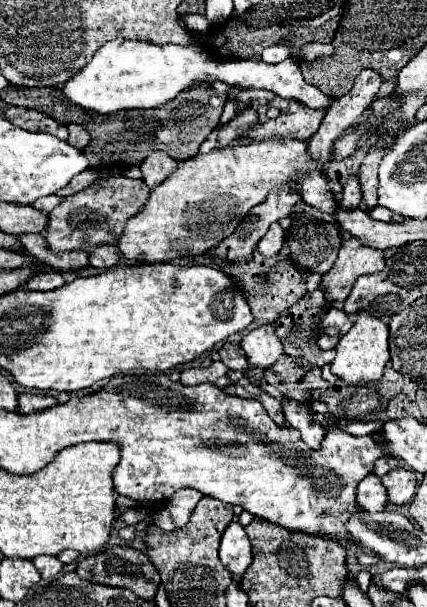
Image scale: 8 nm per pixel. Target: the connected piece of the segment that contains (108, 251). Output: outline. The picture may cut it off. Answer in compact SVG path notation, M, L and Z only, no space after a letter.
M100 245L100 247L90 251L88 259L90 259L90 265L94 269L106 271L106 269L112 269L118 263L118 253L116 253L114 245Z

